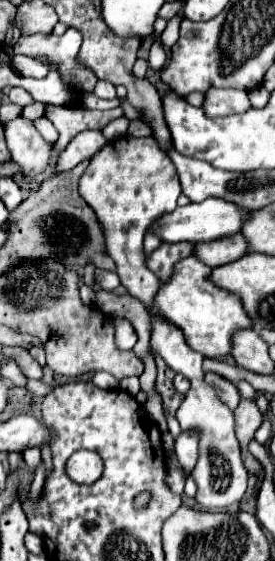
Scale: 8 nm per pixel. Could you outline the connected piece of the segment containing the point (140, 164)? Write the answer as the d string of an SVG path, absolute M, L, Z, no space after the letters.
M121 137L111 141L95 155L95 159L91 159L79 179L79 195L83 195L103 227L107 253L117 263L121 285L149 307L159 289L159 279L145 265L143 237L157 217L171 213L177 207L181 185L171 159L167 159L155 137Z

